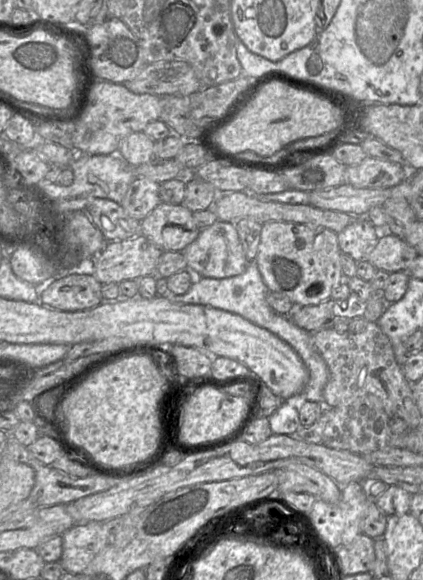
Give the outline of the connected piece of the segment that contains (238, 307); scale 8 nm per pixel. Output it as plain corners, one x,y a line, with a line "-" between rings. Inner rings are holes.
256,260
248,263
245,272
230,278
204,278
190,268
187,268
185,271
190,274
192,285
184,295
171,295
172,301
210,306
239,315
285,341
297,352
309,370
309,381
302,393
295,400
314,401
323,404
323,389
329,380
328,366
314,347
312,334
296,326
289,317
279,315
270,308
266,301
266,295
269,289
262,279

